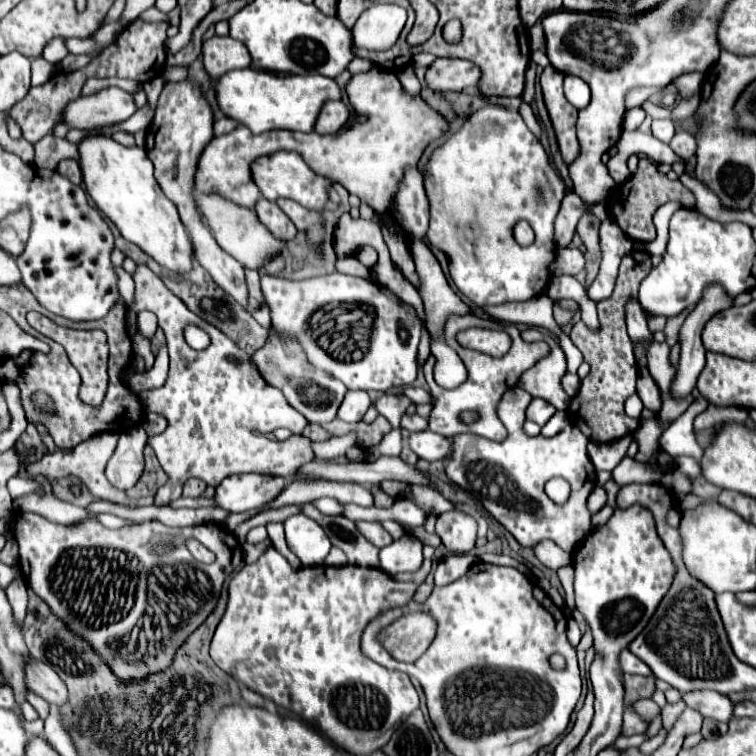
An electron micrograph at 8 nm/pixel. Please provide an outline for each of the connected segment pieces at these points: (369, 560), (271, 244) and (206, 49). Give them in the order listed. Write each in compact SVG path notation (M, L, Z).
M305 504L303 514L313 518L319 526L325 528L331 544L341 548L347 554L349 564L365 566L365 568L379 568L379 548L367 542L367 538L357 530L355 522L343 516L325 516L317 508Z
M197 194L197 204L199 210L203 214L203 218L207 220L215 240L219 242L219 246L229 252L233 258L237 258L243 266L247 268L259 268L259 262L265 262L265 258L273 258L273 254L279 254L281 250L285 250L285 244L277 238L273 238L273 234L257 220L257 214L251 212L249 208L237 206L221 196L205 196L205 194Z
M213 36L203 42L203 64L211 78L219 78L229 70L249 68L249 50L231 36Z

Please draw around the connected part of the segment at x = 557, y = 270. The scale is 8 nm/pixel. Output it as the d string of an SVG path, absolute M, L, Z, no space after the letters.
M561 248L555 252L553 262L549 264L549 272L553 276L561 276L561 274L569 274L575 276L583 270L585 266L585 258L581 254L581 250L577 248Z

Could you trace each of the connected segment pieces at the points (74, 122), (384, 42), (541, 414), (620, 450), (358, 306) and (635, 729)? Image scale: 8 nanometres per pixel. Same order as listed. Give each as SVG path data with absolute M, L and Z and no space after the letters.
M105 88L93 96L79 96L61 112L61 124L83 132L95 132L135 114L133 96L121 88Z
M375 4L365 10L353 26L353 41L358 48L384 51L399 38L407 12L395 4Z
M541 398L531 400L531 406L527 408L529 420L537 422L539 426L545 426L545 424L547 424L547 420L549 420L555 412L557 412L557 410L555 410L555 406L553 406L553 404L549 404L549 402L545 402L545 400L541 400Z
M632 434L610 443L597 443L589 440L587 444L588 456L597 470L611 472L625 458L627 449L633 440Z
M335 272L335 274L329 274L329 276L321 276L321 278L307 278L307 280L299 280L299 282L293 282L293 280L287 280L287 278L279 278L279 276L261 276L261 292L263 292L263 296L265 296L265 300L267 300L269 308L271 308L271 320L273 320L273 326L275 326L279 332L293 334L293 336L301 342L301 346L303 346L303 350L305 350L305 354L307 354L309 362L311 362L313 366L321 368L321 370L327 370L327 372L329 372L329 374L333 374L335 378L339 378L339 380L341 380L341 382L343 382L349 390L381 390L381 392L387 392L387 390L391 390L391 388L411 386L411 384L415 382L415 378L417 378L417 346L419 346L419 338L421 338L421 322L419 322L419 318L417 318L415 310L413 310L411 306L407 306L403 300L399 300L395 294L391 294L391 290L387 290L385 286L379 286L379 284L375 284L375 282L367 282L367 280L361 280L361 278L353 278L353 276L345 276L345 274Z
M629 710L623 718L623 730L621 736L633 736L633 734L643 734L647 730L647 724L643 718L639 718L633 710Z

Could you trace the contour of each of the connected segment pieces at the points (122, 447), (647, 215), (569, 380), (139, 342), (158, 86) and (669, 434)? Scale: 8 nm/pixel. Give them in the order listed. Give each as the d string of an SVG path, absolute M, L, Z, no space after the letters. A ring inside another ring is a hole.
M141 424L133 426L131 430L127 430L119 436L117 450L115 450L113 458L109 458L107 468L105 468L105 476L115 488L127 490L127 488L135 486L137 478L143 472L145 442L147 442L147 434Z
M641 158L639 160L639 168L637 174L633 174L631 180L627 180L625 184L617 186L617 190L613 190L613 194L607 200L607 208L611 210L611 214L615 216L615 220L619 222L621 230L625 234L629 234L631 240L635 242L651 242L655 240L655 226L653 226L653 214L655 210L669 202L669 200L681 200L685 206L695 206L695 198L693 194L679 182L679 180L669 180L663 172L659 172L657 162L649 160L649 158Z
M565 372L565 376L563 376L563 390L569 392L569 396L575 396L577 390L579 390L579 376L571 374L571 372Z
M137 330L137 332L131 336L131 340L133 340L133 348L139 350L137 354L143 356L143 360L145 360L145 370L149 370L149 368L153 366L153 360L155 360L155 354L151 352L151 338L143 338L141 332Z
M162 77L153 78L153 80L143 83L143 90L147 95L147 102L153 110L156 109L158 99L162 89L164 87L165 81Z
M699 396L659 438L661 450L665 450L669 456L693 456L699 460L703 456L703 448L697 444L693 436L693 418L703 412L708 406L707 400Z

